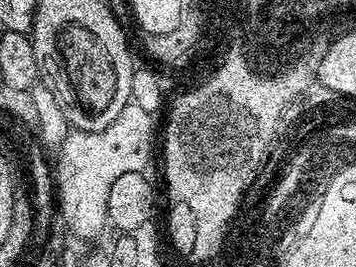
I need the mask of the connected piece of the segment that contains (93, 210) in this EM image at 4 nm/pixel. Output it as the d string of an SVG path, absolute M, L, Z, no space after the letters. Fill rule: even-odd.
M129 104L101 132L85 132L84 130L72 129L68 133L61 145L63 156L57 168L57 206L63 209L63 218L67 221L66 229L79 238L95 238L103 229L108 229L107 205L109 204L109 188L113 188L113 183L120 176L125 176L125 172L143 172L151 162L151 149L157 141L157 122L152 114L145 112L145 108Z

